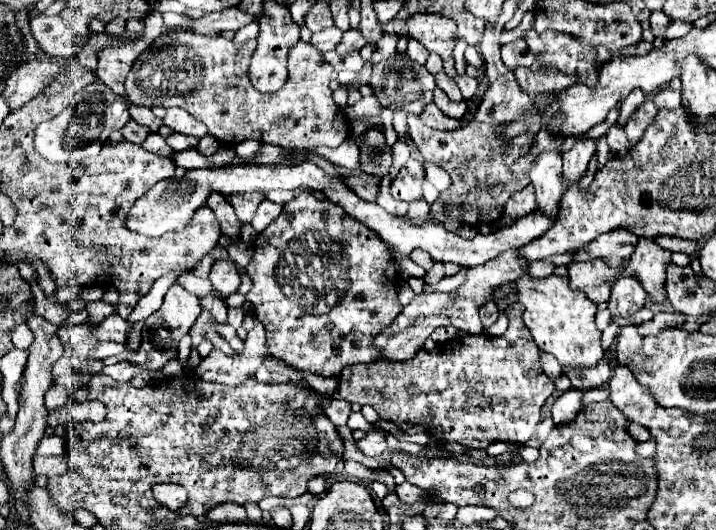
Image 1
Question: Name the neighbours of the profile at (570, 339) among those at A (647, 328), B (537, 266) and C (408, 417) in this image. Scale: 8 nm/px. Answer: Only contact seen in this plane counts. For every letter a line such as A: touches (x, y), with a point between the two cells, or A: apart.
A: apart
B: touches (540, 277)
C: touches (530, 334)

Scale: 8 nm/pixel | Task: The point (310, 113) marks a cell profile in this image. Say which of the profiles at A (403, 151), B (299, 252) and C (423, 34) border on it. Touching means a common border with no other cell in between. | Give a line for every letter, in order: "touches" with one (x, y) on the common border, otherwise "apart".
A: apart
B: apart
C: apart

